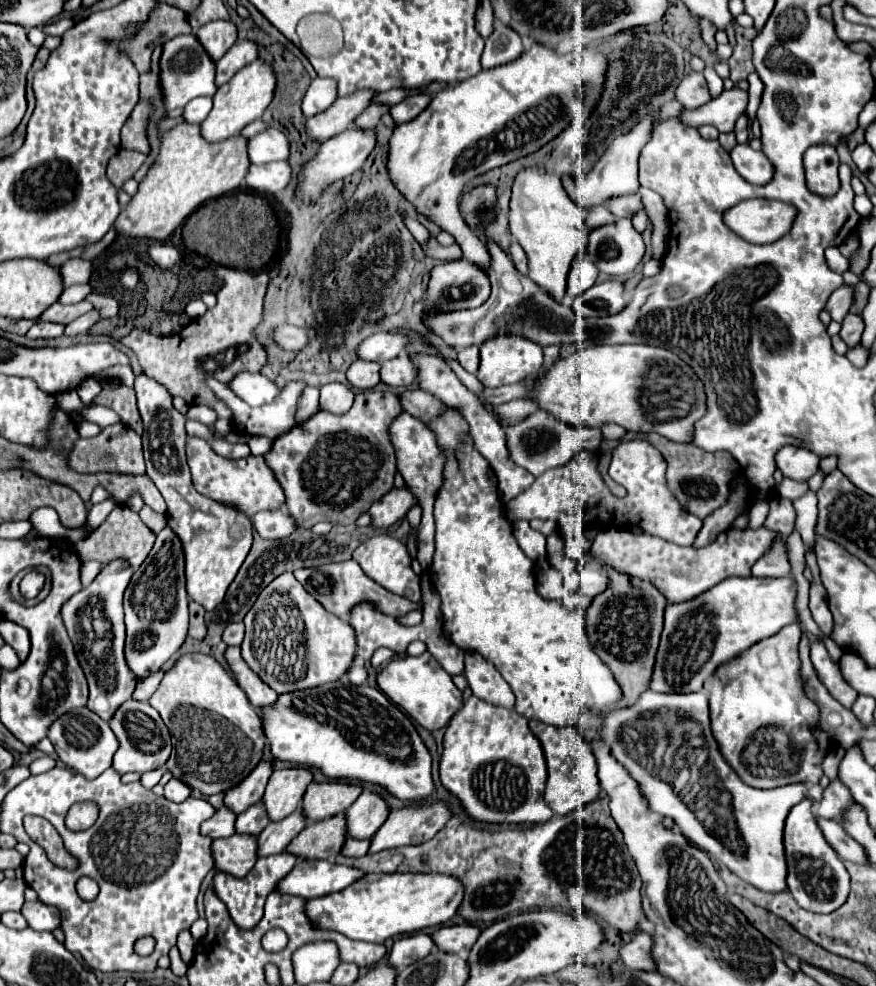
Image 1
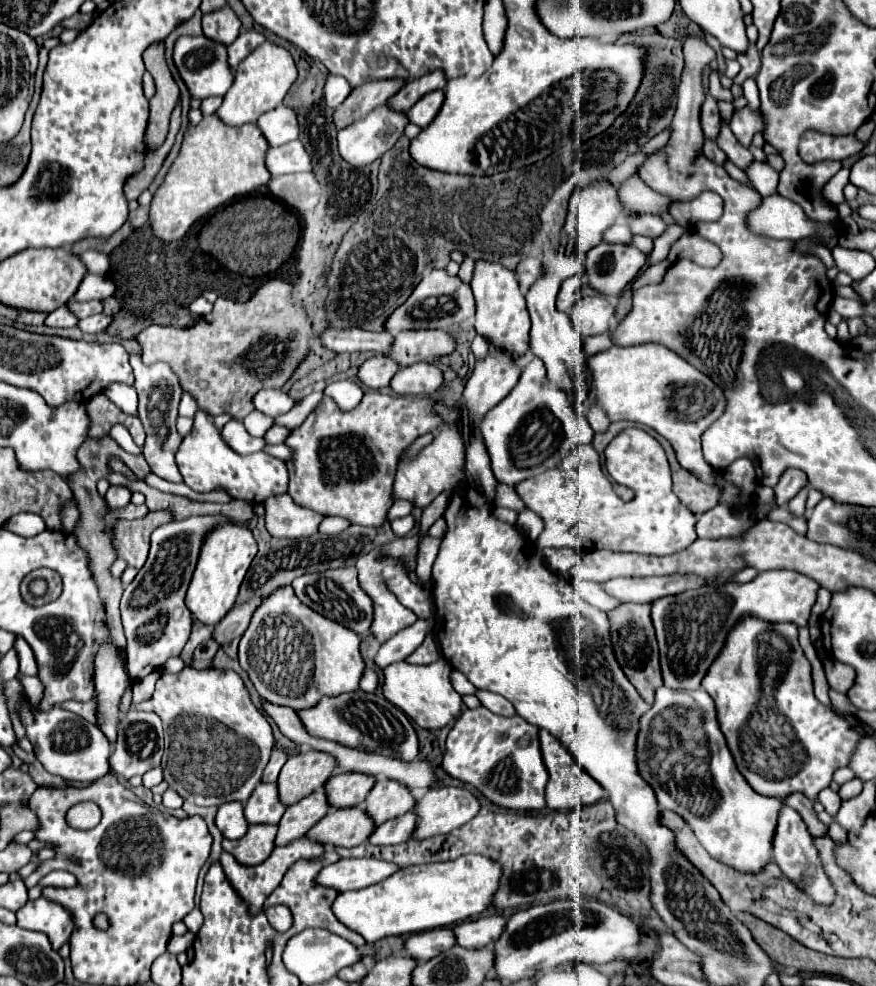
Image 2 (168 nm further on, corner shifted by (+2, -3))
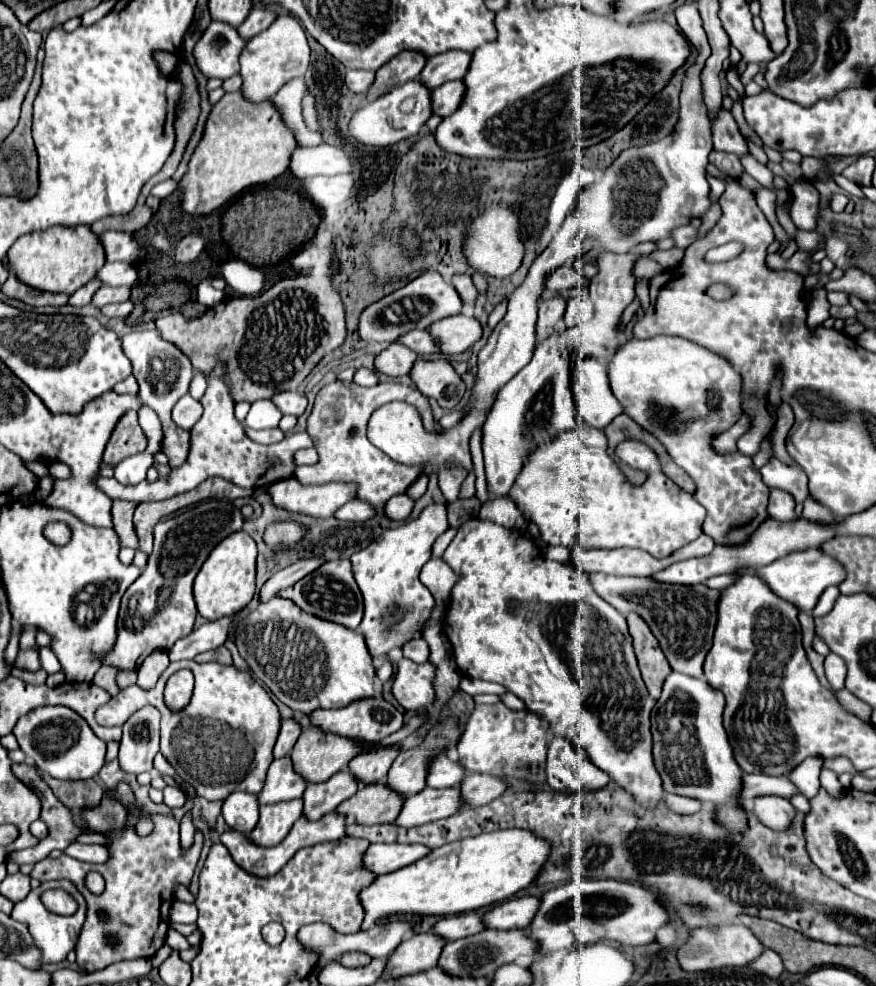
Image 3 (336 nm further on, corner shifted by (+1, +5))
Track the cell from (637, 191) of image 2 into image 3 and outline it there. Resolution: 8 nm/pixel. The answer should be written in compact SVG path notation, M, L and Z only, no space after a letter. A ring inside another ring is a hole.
M684 4L676 8L676 20L686 40L696 50L696 62L686 70L682 82L676 128L666 138L650 142L648 146L624 150L608 168L608 174L582 192L578 200L578 206L604 206L604 222L586 228L586 232L594 240L602 242L606 250L628 252L638 242L656 242L660 238L668 238L670 230L688 224L692 216L700 218L700 214L710 208L706 164L712 150L712 132L700 80L704 62L710 56L710 46L696 4ZM606 186L612 186L612 190L606 190Z

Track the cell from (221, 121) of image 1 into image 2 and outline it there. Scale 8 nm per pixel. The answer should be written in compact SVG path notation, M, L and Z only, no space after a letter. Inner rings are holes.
M263 42L257 46L243 62L239 62L237 72L235 72L235 82L225 94L225 100L219 108L219 116L225 124L229 126L243 126L247 122L257 122L257 118L275 106L279 106L287 94L287 90L293 86L297 78L297 66L295 60L291 58L289 50L273 44L273 42Z

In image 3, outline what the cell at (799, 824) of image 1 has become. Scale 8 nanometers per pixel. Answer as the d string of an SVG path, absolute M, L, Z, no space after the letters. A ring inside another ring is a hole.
M772 796L772 798L756 798L754 800L754 814L764 826L768 826L776 832L784 832L792 824L796 810L790 804L790 800Z

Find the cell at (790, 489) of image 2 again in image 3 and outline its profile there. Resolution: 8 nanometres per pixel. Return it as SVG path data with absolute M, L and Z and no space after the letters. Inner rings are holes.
M772 488L770 490L770 504L768 504L768 516L774 520L794 520L794 496L786 490Z

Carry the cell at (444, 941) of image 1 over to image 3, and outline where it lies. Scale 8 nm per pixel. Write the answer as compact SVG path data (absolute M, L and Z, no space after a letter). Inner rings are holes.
M534 896L506 900L482 916L484 928L490 928L490 930L522 930L528 926L532 914L536 914L536 904L540 904L540 900Z

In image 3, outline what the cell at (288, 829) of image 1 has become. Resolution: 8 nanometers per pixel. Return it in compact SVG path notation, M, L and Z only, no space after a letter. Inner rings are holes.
M348 770L336 772L332 778L320 784L308 784L304 790L304 812L302 816L308 820L318 820L324 814L330 814L340 802L354 796L358 790L356 778Z

